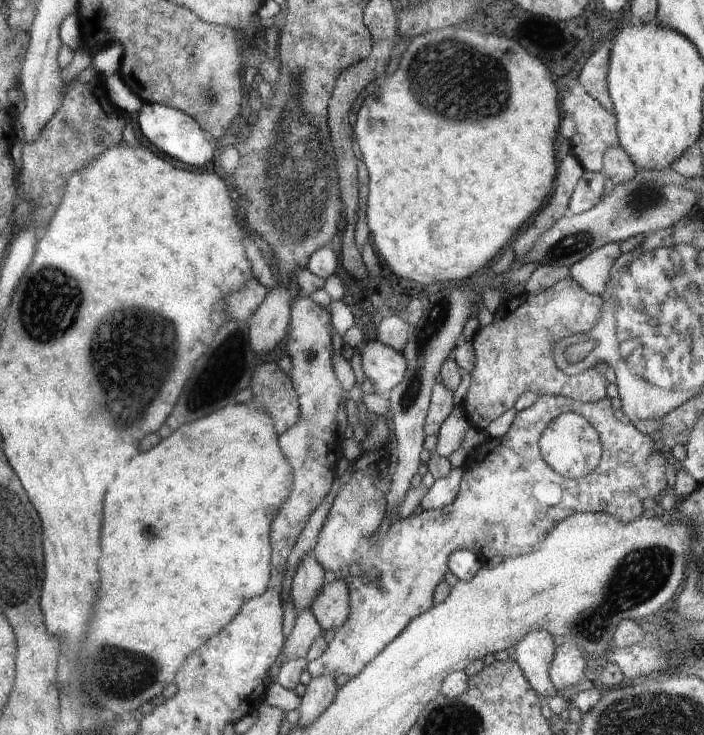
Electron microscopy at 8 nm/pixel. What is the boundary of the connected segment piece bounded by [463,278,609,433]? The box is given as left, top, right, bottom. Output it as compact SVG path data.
M573 278L558 282L543 294L531 296L525 293L513 300L502 302L493 312L492 322L481 327L473 341L477 353L477 366L473 374L470 374L471 383L463 402L471 427L485 433L487 426L493 420L503 416L507 410L515 408L515 402L525 392L532 392L538 396L563 395L584 403L594 403L603 399L606 396L606 386L609 382L595 368L588 367L585 372L575 376L563 372L553 361L553 346L556 342L577 333L589 332L597 324L601 316L601 303L600 296L587 292Z

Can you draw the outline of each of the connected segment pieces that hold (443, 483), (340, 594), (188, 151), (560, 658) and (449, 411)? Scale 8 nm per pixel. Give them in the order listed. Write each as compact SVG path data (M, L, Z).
M461 466L454 468L451 476L436 480L422 500L423 510L437 511L445 506L451 506L459 494L463 474L465 474L465 469Z
M335 578L333 582L325 584L323 590L321 590L321 594L319 594L317 598L315 598L315 602L313 602L311 610L313 611L313 614L317 617L317 620L319 621L323 632L327 632L329 630L341 630L341 628L345 626L345 622L349 620L349 615L351 614L351 596L348 583L348 580Z
M144 103L143 108L138 112L138 126L142 134L154 144L161 152L170 155L185 164L203 166L211 158L215 158L211 142L205 138L205 129L192 116L159 103Z
M563 642L557 647L550 670L553 684L561 690L578 686L578 682L588 675L586 661L584 652L577 645Z
M441 382L433 388L431 404L426 419L425 434L439 436L442 424L453 414L453 392Z

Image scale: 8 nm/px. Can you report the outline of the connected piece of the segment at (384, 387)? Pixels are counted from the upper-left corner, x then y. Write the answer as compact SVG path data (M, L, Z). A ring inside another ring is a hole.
M377 338L364 343L365 347L361 352L361 368L366 378L371 378L377 386L375 394L387 396L396 386L399 386L407 376L407 358L405 353L397 352L396 348L379 341Z

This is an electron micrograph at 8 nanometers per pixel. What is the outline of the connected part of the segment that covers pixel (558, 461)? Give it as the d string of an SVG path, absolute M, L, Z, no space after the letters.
M566 412L558 416L549 424L549 428L545 430L540 440L540 447L547 464L569 480L585 478L586 474L591 474L597 468L603 454L600 445L599 433L584 416L576 412Z

